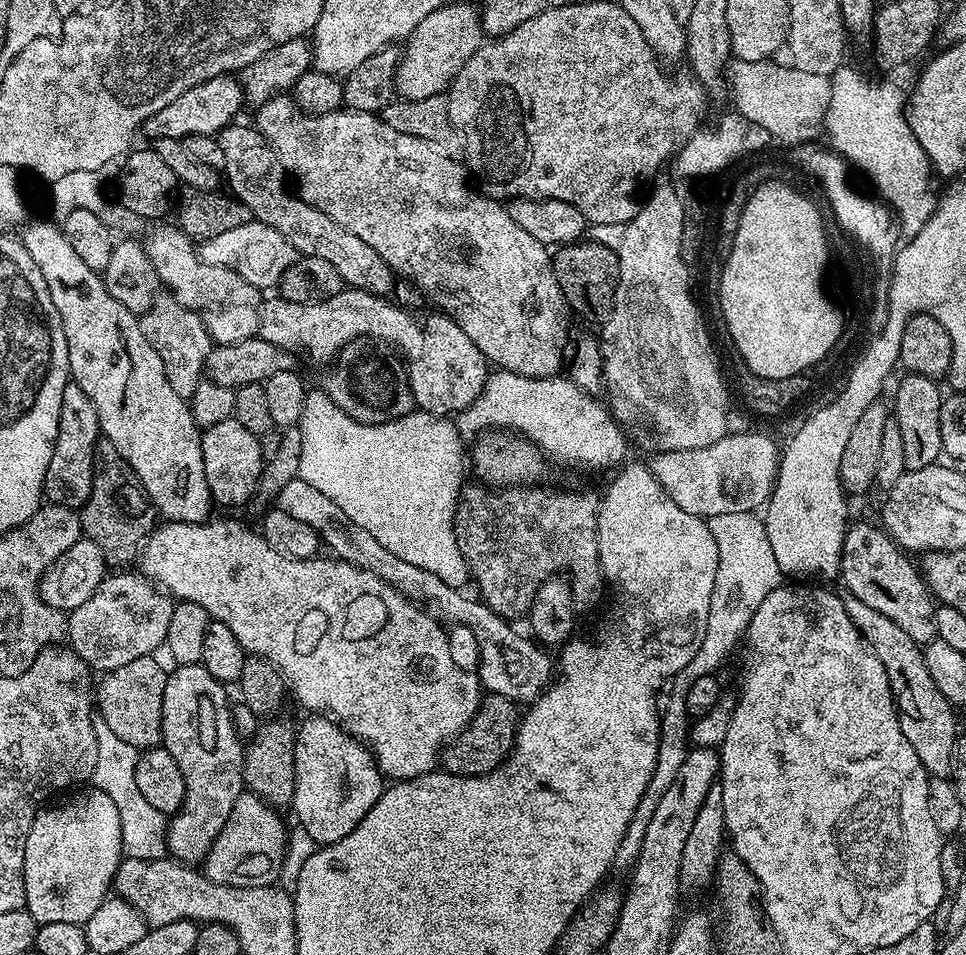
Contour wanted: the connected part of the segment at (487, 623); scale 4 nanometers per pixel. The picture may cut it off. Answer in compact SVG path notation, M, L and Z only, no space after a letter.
M297 478L282 486L274 504L282 510L282 514L290 514L290 518L303 522L316 531L320 535L323 547L329 548L332 551L329 553L335 559L344 560L350 566L358 566L358 570L378 574L378 578L394 586L394 590L402 593L407 600L425 608L437 620L470 630L478 646L478 671L485 693L501 696L520 706L527 706L537 700L553 683L553 657L551 660L544 653L547 651L535 639L515 632L512 629L515 627L509 621L475 595L463 596L460 593L463 591L457 585L442 582L438 574L430 574L430 570L422 570L422 566L414 566L403 558L398 558L398 554L390 554L390 550L386 550L386 546L382 546L382 542L374 538L374 534L369 534L365 528L358 526L358 522L350 522L350 518L342 514L342 506L330 502L330 498L326 498L322 490L310 486L310 482Z

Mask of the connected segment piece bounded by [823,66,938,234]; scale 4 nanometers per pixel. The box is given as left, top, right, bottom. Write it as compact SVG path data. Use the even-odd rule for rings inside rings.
M842 66L831 76L829 105L826 106L824 129L827 143L833 152L844 157L853 169L868 175L870 183L876 187L875 195L898 217L901 233L911 234L922 230L922 226L934 214L937 193L932 193L932 176L934 169L928 161L928 155L922 146L918 146L918 138L914 138L914 130L910 130L906 115L906 92L896 84L878 84L860 76L856 68Z

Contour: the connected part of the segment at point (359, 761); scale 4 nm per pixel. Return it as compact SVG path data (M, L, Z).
M312 714L307 718L309 720L298 728L294 736L294 798L290 806L298 818L299 827L306 830L318 846L323 846L341 841L354 830L374 806L374 802L378 802L386 787L386 777L363 740L351 736L327 715Z

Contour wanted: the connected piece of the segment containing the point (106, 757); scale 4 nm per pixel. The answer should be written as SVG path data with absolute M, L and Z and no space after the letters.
M99 714L93 715L94 738L98 738L98 766L94 766L94 774L91 783L97 788L101 788L106 794L110 794L110 799L114 801L114 806L118 806L118 818L122 822L122 850L127 858L138 858L139 860L163 860L168 856L168 820L165 813L154 810L150 802L138 791L138 782L134 782L134 770L136 769L136 757L138 749L130 746L130 742L122 742L110 726L106 726L104 719Z

